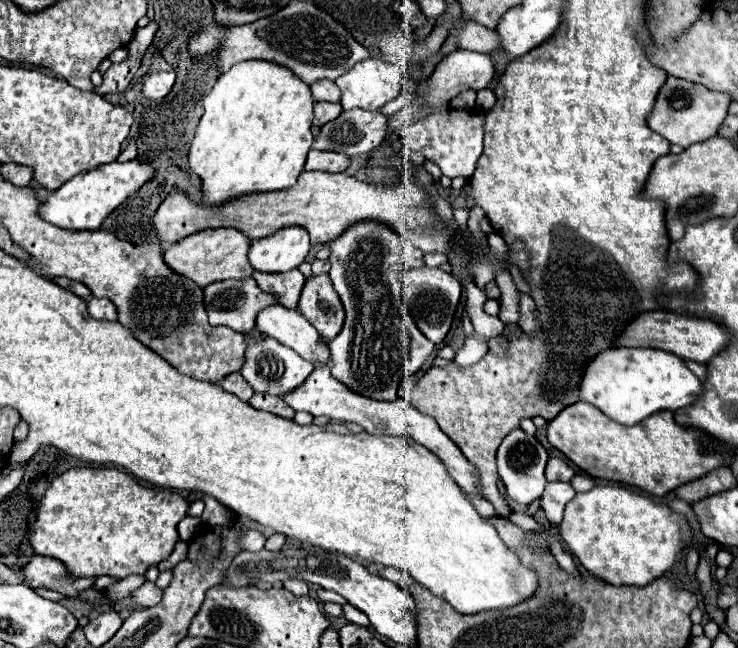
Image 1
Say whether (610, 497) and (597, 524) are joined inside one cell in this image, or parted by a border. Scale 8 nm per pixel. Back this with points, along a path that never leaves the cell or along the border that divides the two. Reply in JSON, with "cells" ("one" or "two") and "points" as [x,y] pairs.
{"cells":"one","points":[[591,499]]}

